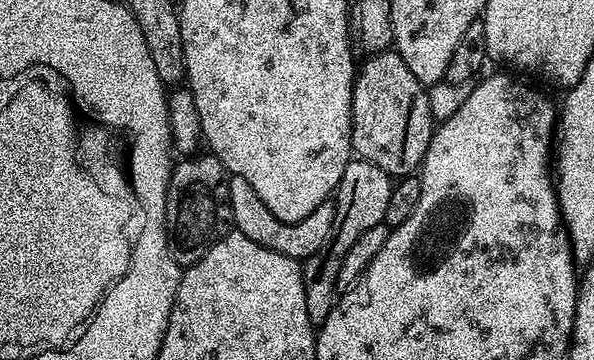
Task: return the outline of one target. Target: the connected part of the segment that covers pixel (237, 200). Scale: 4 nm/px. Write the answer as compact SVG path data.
M229 177L229 198L236 232L247 235L247 239L259 243L259 247L267 247L267 251L275 251L279 255L287 255L292 261L304 262L305 258L315 255L323 243L327 243L327 235L331 231L331 223L335 223L335 204L332 200L319 203L307 219L299 219L295 223L287 223L267 208L267 203L255 195L255 187L242 177Z

